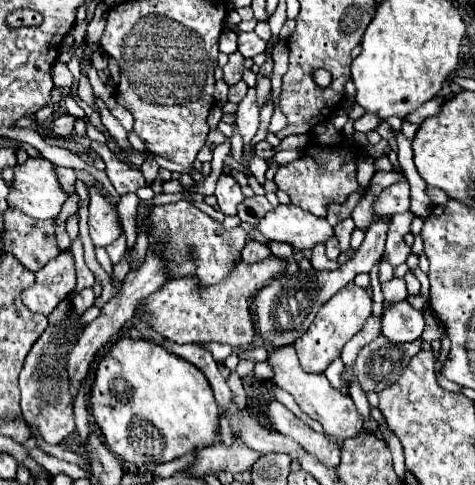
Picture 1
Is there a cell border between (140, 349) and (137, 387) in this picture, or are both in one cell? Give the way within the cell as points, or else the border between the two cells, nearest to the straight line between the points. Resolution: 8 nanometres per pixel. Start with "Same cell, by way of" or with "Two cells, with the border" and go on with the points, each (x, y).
Same cell, by way of (135, 368)

